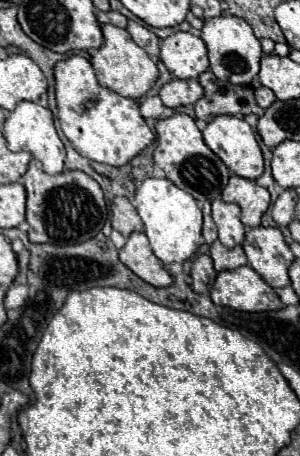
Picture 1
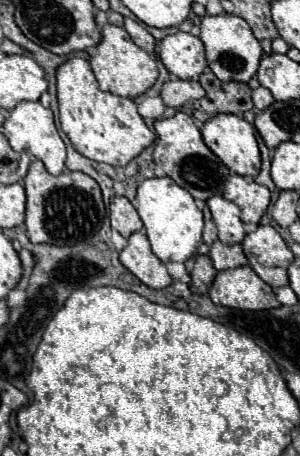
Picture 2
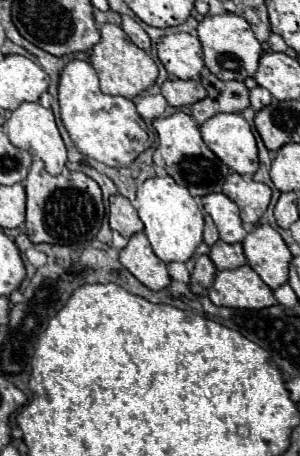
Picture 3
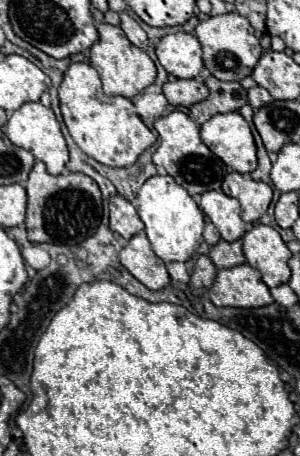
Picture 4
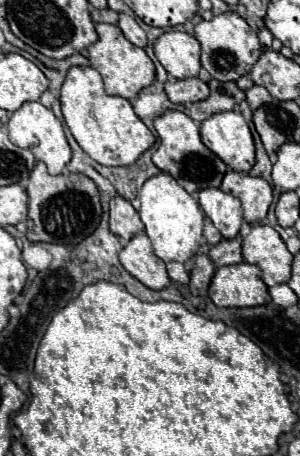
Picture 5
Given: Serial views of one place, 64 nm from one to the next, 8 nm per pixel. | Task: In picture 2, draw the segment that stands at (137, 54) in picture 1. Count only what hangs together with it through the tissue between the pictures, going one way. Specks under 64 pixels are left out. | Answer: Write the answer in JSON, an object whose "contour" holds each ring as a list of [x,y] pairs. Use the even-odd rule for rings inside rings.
{"contour":[[[106,24],[102,28],[102,42],[96,46],[96,52],[90,60],[90,64],[92,64],[100,90],[112,92],[116,96],[136,98],[136,96],[144,94],[148,88],[152,88],[152,84],[158,78],[156,62],[142,48],[138,48],[132,42],[132,38],[128,36],[128,32],[124,28],[114,26],[114,24]]]}

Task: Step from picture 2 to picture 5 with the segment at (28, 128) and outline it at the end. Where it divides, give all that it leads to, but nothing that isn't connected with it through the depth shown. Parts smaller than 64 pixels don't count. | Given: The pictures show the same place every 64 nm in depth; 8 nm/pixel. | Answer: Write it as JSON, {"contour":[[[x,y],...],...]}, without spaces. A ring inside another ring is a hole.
{"contour":[[[26,102],[22,104],[8,120],[8,132],[10,132],[10,140],[20,146],[20,148],[26,148],[32,150],[34,158],[36,156],[34,168],[36,164],[44,162],[48,166],[48,172],[50,174],[62,174],[64,168],[68,166],[70,162],[70,146],[68,146],[68,140],[66,140],[66,134],[64,134],[64,128],[60,124],[60,120],[54,116],[54,112],[46,106],[42,106],[40,102]]]}

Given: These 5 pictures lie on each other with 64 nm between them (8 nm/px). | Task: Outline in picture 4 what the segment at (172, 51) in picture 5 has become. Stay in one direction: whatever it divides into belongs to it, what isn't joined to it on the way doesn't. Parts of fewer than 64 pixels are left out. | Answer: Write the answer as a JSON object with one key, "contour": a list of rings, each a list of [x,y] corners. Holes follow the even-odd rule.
{"contour":[[[186,32],[164,36],[156,46],[156,56],[174,78],[198,78],[204,66],[198,38]]]}

